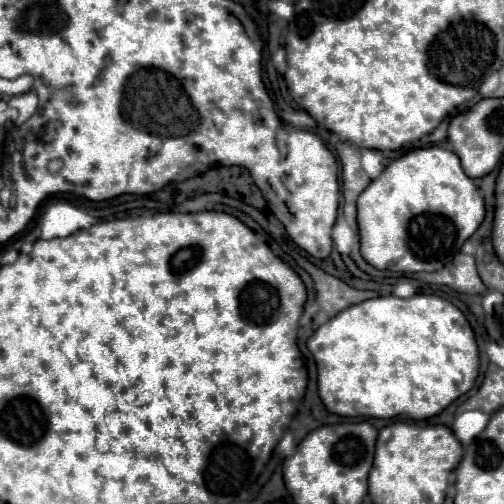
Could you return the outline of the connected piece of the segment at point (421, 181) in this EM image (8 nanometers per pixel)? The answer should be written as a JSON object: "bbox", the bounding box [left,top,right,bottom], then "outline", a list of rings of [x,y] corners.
{"bbox":[357,146,485,272],"outline":[[[439,146],[419,148],[419,150],[413,150],[413,152],[397,158],[397,160],[393,160],[393,164],[389,164],[383,170],[383,174],[367,186],[367,192],[363,192],[363,196],[359,196],[359,200],[357,200],[357,222],[359,222],[359,236],[361,236],[361,254],[363,254],[363,258],[371,266],[375,266],[379,270],[393,270],[393,272],[435,272],[435,270],[441,270],[447,262],[451,262],[451,258],[461,250],[463,242],[479,228],[479,224],[483,222],[483,216],[485,216],[483,198],[481,198],[477,186],[473,184],[473,180],[463,172],[463,168],[459,164],[459,156],[455,156],[455,152],[449,152],[449,150],[439,148]]]}

